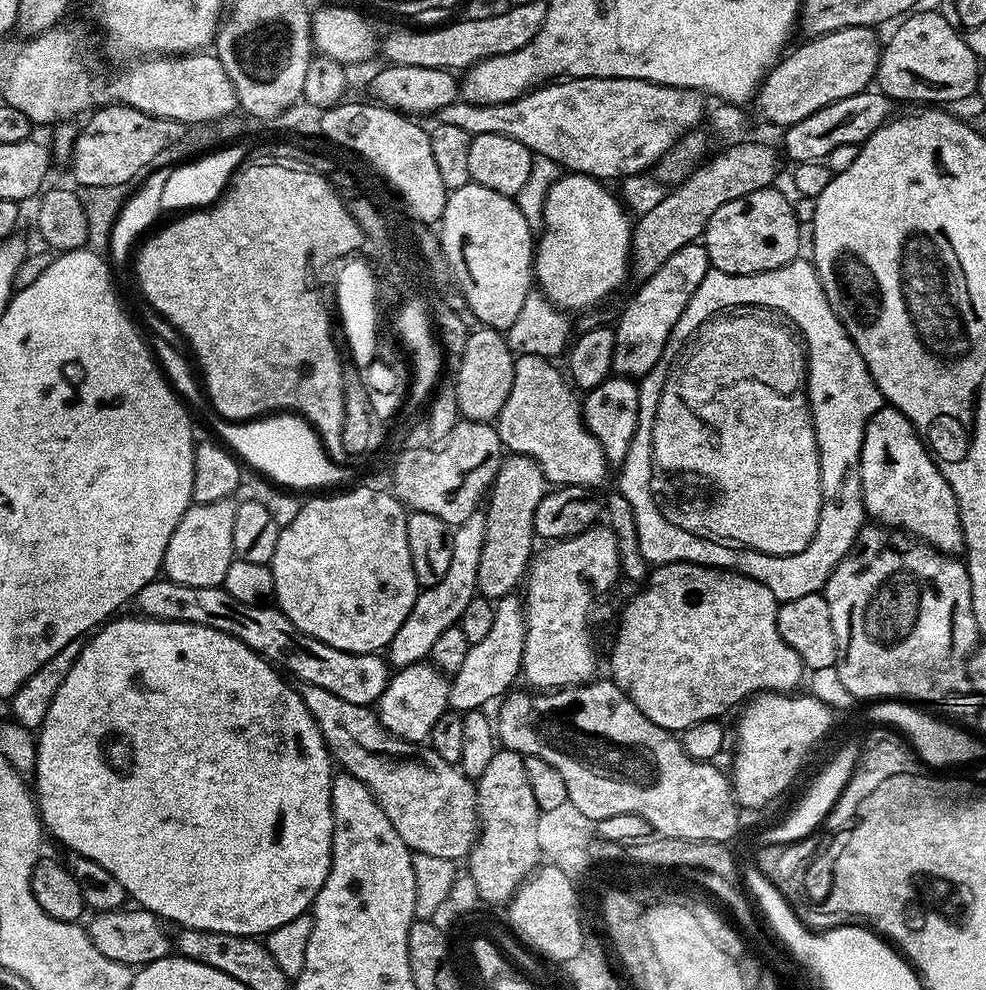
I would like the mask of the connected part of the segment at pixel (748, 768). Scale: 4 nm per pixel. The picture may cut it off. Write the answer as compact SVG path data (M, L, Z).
M761 692L749 699L747 703L739 709L740 721L736 724L736 757L732 760L732 768L730 767L730 779L732 781L732 790L736 794L736 803L740 805L741 809L748 810L748 808L764 808L771 800L776 800L792 783L796 780L796 775L800 772L800 767L804 764L804 759L812 752L812 747L823 738L828 732L828 727L832 724L832 717L834 712L826 705L819 701L818 698L811 694L804 694L804 696L796 696L800 694L785 694L783 692Z

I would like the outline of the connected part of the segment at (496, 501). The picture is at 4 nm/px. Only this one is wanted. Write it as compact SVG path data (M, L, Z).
M508 454L501 459L500 469L486 497L483 511L486 542L482 542L482 559L478 561L476 591L487 600L495 602L521 587L534 555L532 543L538 540L534 526L535 510L549 491L549 482L534 458Z

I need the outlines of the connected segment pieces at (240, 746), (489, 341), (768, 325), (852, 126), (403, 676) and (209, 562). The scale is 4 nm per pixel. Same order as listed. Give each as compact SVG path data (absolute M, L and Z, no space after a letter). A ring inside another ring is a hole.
M131 615L107 621L83 641L78 658L70 663L70 674L66 674L46 710L44 724L35 737L34 799L41 825L51 839L53 836L58 843L77 852L77 857L106 866L139 907L148 909L161 920L173 920L180 928L263 937L282 926L282 922L305 915L318 890L322 890L322 882L326 882L332 861L332 754L295 687L288 685L276 673L279 671L253 648L210 626Z
M483 326L477 329L469 331L465 352L456 368L457 404L463 419L492 422L499 417L514 382L514 353L503 331Z
M797 258L778 270L749 276L726 274L709 267L706 278L698 282L698 290L694 290L690 302L686 302L686 310L682 310L678 322L674 322L674 330L670 330L662 358L654 370L642 377L639 386L638 430L634 430L634 442L630 442L626 458L618 465L620 477L617 478L615 487L630 502L637 523L638 546L647 564L659 566L686 562L737 572L754 582L762 582L762 586L766 586L766 590L770 590L778 602L802 598L805 594L823 593L824 583L838 562L842 562L844 555L852 549L866 523L860 477L864 427L878 409L885 407L886 401L862 354L858 354L850 334L834 314L811 259ZM710 310L718 310L718 316L708 316L708 320L729 321L718 324L736 324L736 320L744 320L744 324L764 324L764 332L780 332L780 336L788 340L788 348L756 348L756 344L760 344L760 332L744 332L744 336L740 336L740 348L748 344L744 352L740 352L740 348L724 348L724 352L712 352L712 356L736 356L736 380L740 378L740 356L748 356L744 364L752 364L752 368L744 368L744 379L754 378L782 394L799 391L802 386L800 383L806 378L806 358L799 339L789 330L792 320L796 323L801 338L808 343L806 395L812 409L812 425L816 431L816 449L820 455L820 493L824 503L820 506L816 544L812 544L804 556L796 556L792 560L768 560L768 556L752 556L752 551L748 548L721 548L719 544L707 543L705 539L687 533L678 526L664 523L658 515L658 504L649 496L652 433L648 427L654 426L658 398L668 377L672 353L680 348L686 333L692 332Z
M865 90L850 94L850 98L830 102L830 106L822 106L822 110L810 114L810 118L802 118L802 122L788 125L783 133L783 155L787 159L789 156L796 164L810 163L823 161L835 148L848 148L851 144L859 146L870 138L870 134L874 134L874 130L893 119L892 107L892 97L879 90Z
M431 662L411 664L393 671L378 701L381 726L403 740L427 741L434 730L434 722L438 722L438 718L449 711L449 683L449 677Z
M235 499L189 504L178 526L174 526L174 534L170 534L164 555L163 575L182 586L221 587L226 578L226 570L230 570L234 559L236 506Z

